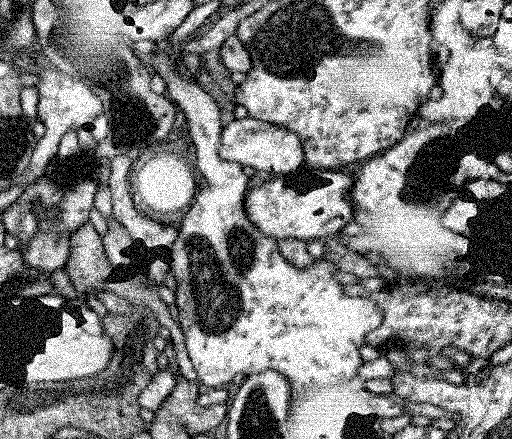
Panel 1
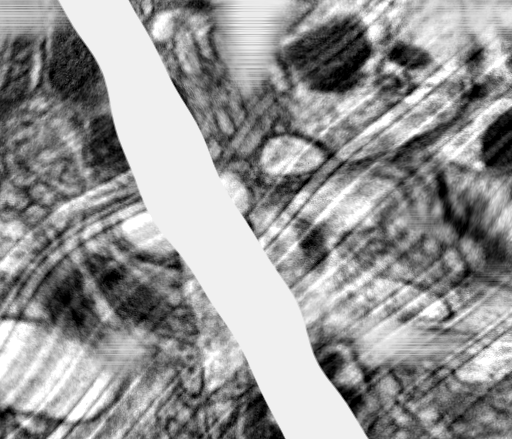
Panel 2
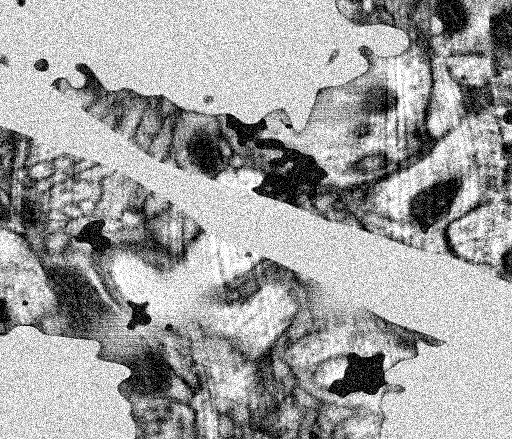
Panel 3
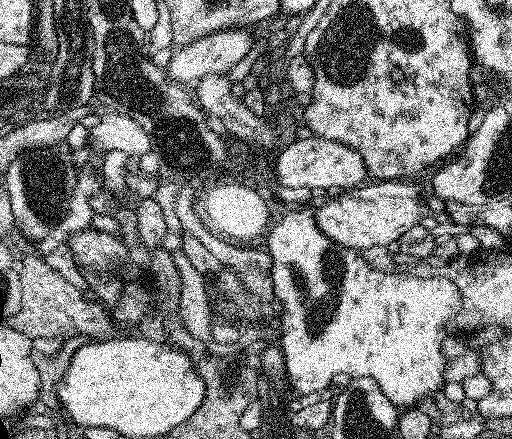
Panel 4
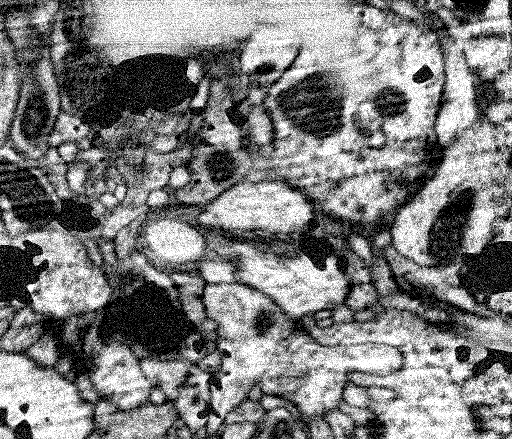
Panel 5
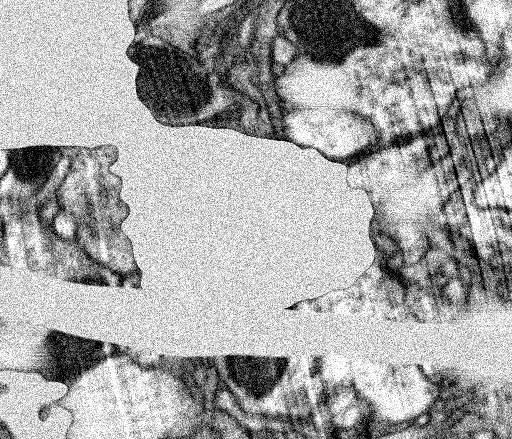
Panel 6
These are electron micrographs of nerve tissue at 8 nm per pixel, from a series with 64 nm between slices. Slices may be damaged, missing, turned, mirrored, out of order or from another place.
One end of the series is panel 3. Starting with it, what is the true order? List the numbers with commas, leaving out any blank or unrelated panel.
3, 5, 2, 4, 1, 6

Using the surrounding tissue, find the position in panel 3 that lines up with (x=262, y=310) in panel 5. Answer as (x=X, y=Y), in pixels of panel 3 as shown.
(x=235, y=350)

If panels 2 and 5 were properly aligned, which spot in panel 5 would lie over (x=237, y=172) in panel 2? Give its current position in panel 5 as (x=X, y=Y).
(x=184, y=216)

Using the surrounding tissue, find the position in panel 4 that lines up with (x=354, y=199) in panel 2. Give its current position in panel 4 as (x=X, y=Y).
(x=378, y=218)

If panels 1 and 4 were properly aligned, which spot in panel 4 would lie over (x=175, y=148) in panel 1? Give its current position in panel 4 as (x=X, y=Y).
(x=238, y=177)

